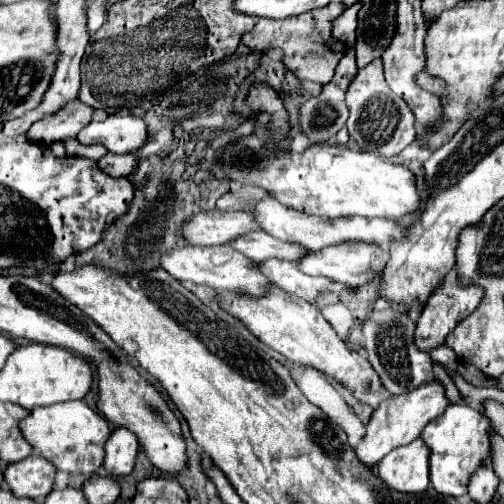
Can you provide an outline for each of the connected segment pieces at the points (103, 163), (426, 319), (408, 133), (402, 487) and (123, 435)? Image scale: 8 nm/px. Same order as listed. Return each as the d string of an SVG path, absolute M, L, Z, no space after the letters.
M108 152L98 160L98 166L110 176L128 176L130 172L134 172L136 160L134 160L132 154L112 154L112 152Z
M444 280L444 282L440 284L440 290L436 290L436 292L432 294L432 298L426 302L426 306L424 306L424 310L422 310L422 314L420 314L418 322L416 322L414 342L416 342L418 350L430 352L430 350L442 346L444 340L446 340L446 336L448 336L468 314L472 314L472 312L476 310L478 302L482 300L482 294L484 294L484 290L482 290L480 286L474 286L474 284L462 286L458 280L454 280L454 282Z
M376 58L372 60L366 68L358 70L356 78L352 80L348 94L346 94L346 104L350 108L348 116L348 132L350 136L358 142L362 150L382 154L386 158L398 156L410 142L416 138L416 126L414 126L414 114L408 108L408 104L392 94L384 80L384 70L382 70L382 60Z
M420 438L416 442L392 450L380 466L380 480L396 492L424 492L428 488L428 448Z
M116 428L106 442L106 458L104 458L104 468L112 476L126 476L132 472L136 454L140 450L138 438L126 430L126 428Z

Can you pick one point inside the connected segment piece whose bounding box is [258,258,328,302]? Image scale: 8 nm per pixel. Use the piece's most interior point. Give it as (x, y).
(286, 275)

